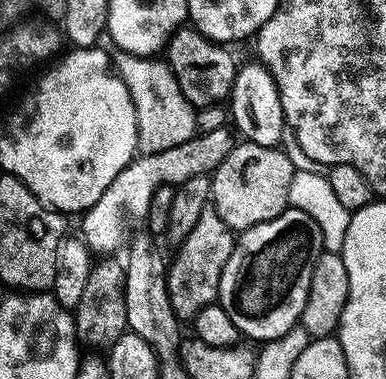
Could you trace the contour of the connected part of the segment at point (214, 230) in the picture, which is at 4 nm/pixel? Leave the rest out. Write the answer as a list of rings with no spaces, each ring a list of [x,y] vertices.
[[[207,206],[204,214],[196,218],[196,226],[192,226],[189,234],[177,245],[178,253],[174,260],[172,256],[168,264],[166,289],[172,302],[172,310],[179,321],[193,321],[194,316],[200,314],[200,310],[217,301],[220,274],[224,270],[224,262],[228,262],[232,254],[235,239],[236,233],[226,225],[224,218],[220,218],[220,214],[216,214],[213,207]]]

